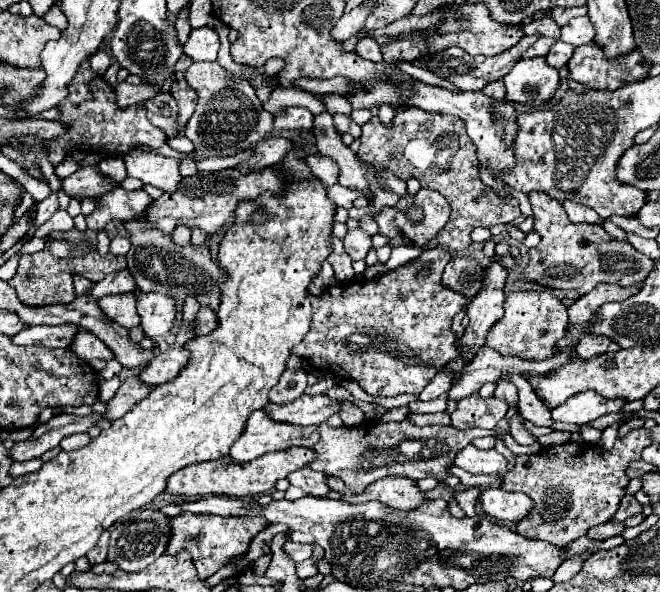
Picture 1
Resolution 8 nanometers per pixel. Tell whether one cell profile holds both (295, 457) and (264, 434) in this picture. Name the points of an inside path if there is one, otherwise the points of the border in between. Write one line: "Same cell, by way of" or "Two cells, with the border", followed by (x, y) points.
Two cells, with the border (229, 455), (235, 462), (246, 464), (265, 454), (286, 450), (287, 448), (314, 448)

